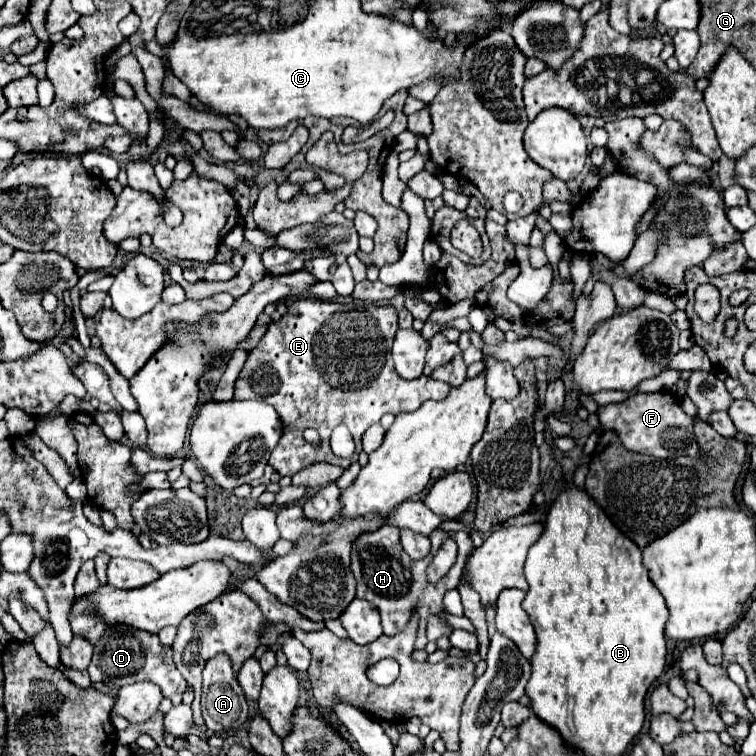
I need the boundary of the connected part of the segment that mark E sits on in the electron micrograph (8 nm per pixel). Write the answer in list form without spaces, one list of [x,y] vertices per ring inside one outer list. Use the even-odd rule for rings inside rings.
[[[298,299],[290,305],[290,311],[286,311],[280,321],[270,323],[268,335],[256,345],[256,351],[248,355],[244,369],[240,373],[240,379],[236,381],[234,399],[256,399],[270,403],[282,423],[284,423],[284,435],[270,455],[270,465],[274,471],[284,477],[296,475],[300,469],[314,465],[314,463],[330,463],[340,467],[350,467],[354,461],[358,461],[358,455],[362,451],[362,435],[364,431],[378,423],[382,415],[392,413],[398,415],[402,411],[416,411],[424,401],[434,399],[440,401],[448,395],[452,387],[444,381],[434,381],[426,375],[414,381],[400,379],[394,371],[392,363],[392,341],[398,331],[398,311],[392,305],[342,305],[332,301],[320,301],[320,299]],[[344,423],[354,437],[356,451],[350,459],[336,457],[330,449],[330,435],[332,429]],[[304,429],[318,429],[320,433],[320,445],[312,445],[304,439]]]

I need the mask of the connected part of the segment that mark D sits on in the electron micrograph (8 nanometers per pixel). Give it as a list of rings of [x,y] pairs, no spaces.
[[[108,625],[104,635],[94,643],[94,657],[88,667],[92,683],[98,681],[110,681],[118,687],[138,683],[138,681],[150,681],[162,689],[162,695],[168,697],[174,705],[182,703],[182,695],[186,691],[184,677],[176,669],[172,661],[172,649],[164,647],[158,639],[158,635],[152,635],[142,629],[134,629],[128,625]]]

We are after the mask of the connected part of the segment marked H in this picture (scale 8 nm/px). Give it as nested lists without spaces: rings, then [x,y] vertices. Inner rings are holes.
[[[384,525],[376,533],[362,535],[352,545],[352,573],[354,573],[356,583],[358,583],[356,595],[360,599],[368,599],[370,603],[376,605],[376,609],[382,615],[382,627],[384,627],[386,635],[396,635],[398,631],[404,629],[404,625],[408,623],[408,619],[412,615],[412,607],[418,601],[420,629],[418,629],[416,649],[424,649],[426,647],[426,643],[428,643],[428,639],[426,639],[426,619],[430,615],[440,615],[440,613],[446,611],[444,603],[442,603],[444,593],[458,585],[458,581],[462,577],[462,571],[464,571],[466,557],[472,551],[472,541],[470,541],[470,535],[466,531],[442,531],[442,529],[436,529],[429,535],[429,539],[431,541],[430,555],[426,555],[420,561],[408,559],[408,555],[404,553],[404,549],[400,547],[400,541],[398,541],[398,527],[394,527],[394,525]],[[448,537],[456,539],[456,543],[458,543],[458,559],[452,565],[450,573],[442,579],[440,585],[430,585],[428,579],[426,579],[426,567],[428,567],[430,559],[438,551],[440,543],[444,543],[444,539],[448,539]]]

